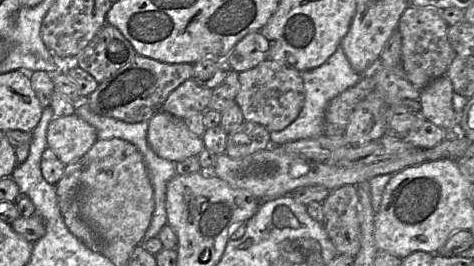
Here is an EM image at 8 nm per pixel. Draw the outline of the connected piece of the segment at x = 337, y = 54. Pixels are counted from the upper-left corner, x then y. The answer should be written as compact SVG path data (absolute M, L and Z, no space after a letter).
M341 46L321 66L302 72L305 101L299 116L285 129L271 132L271 144L282 145L300 139L324 135L325 112L329 102L348 88L354 86L362 75L354 70Z

